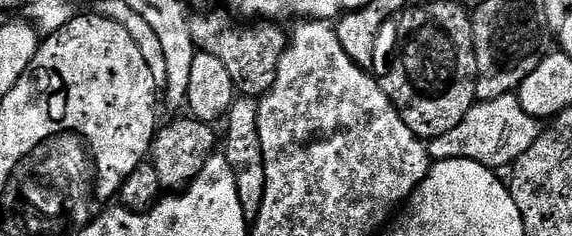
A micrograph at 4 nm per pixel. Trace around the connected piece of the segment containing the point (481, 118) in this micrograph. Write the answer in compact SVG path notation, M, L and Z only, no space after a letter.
M506 93L492 101L479 101L472 105L465 115L465 119L461 119L461 123L457 123L457 127L453 127L453 131L445 131L445 135L430 138L429 153L435 161L469 159L499 171L502 170L502 165L514 166L515 161L521 155L525 155L525 151L529 151L529 147L533 147L540 132L540 122L533 115L529 115L525 111L525 107L521 107L518 96L515 93Z

